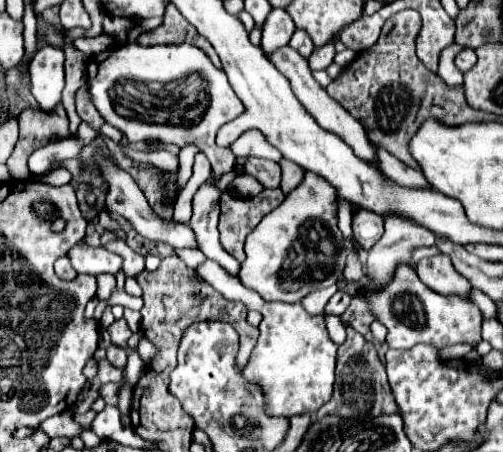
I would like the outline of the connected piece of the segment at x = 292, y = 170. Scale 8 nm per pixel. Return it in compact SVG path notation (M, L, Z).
M281 159L279 167L281 167L281 185L279 185L279 189L283 191L283 195L289 195L301 183L301 179L305 175L305 169L299 167L297 163L289 161L289 159Z

